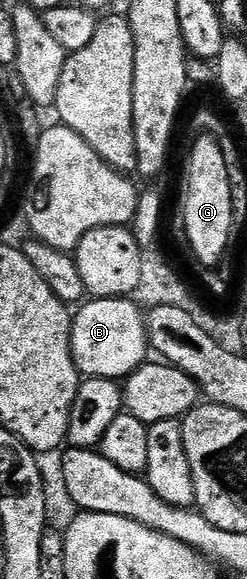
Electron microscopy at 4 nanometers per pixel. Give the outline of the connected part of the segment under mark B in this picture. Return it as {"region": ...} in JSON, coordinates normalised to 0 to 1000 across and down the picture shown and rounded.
{"region":[[[526,511],[352,516],[300,535],[287,611],[340,653],[405,651],[462,660],[510,655],[599,622],[595,606],[595,549],[567,523]]]}

